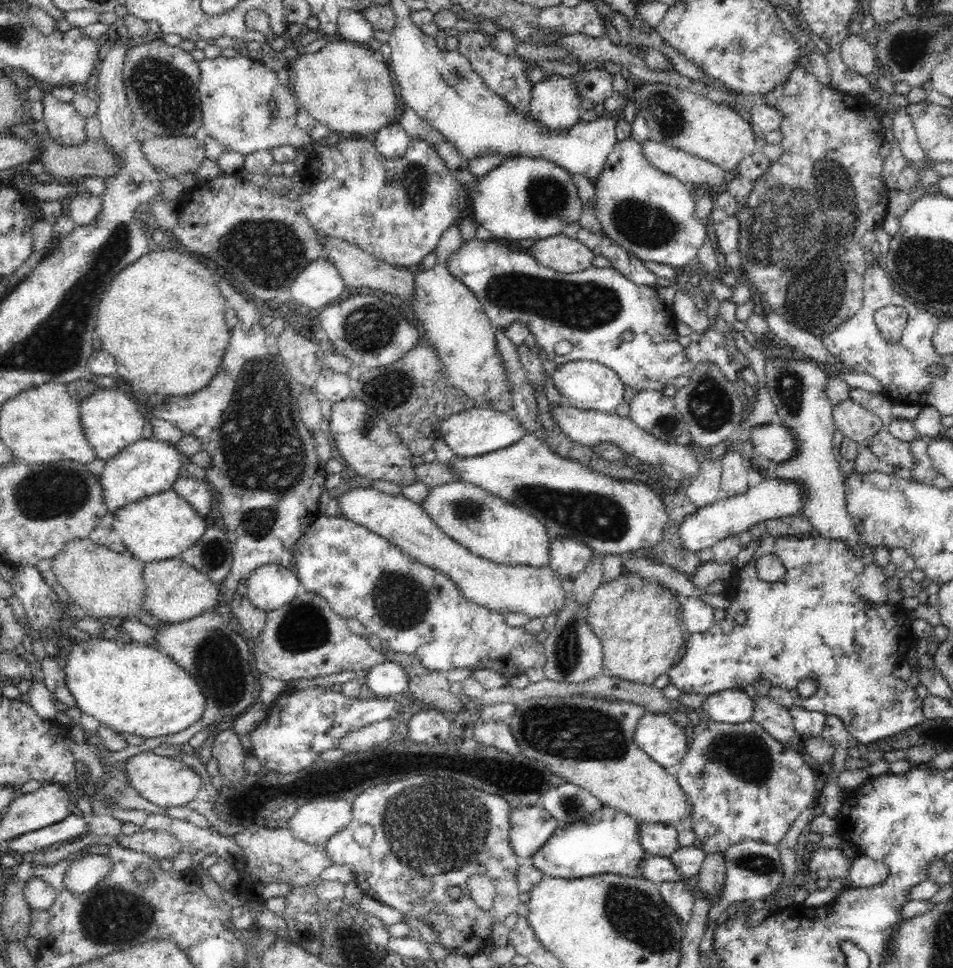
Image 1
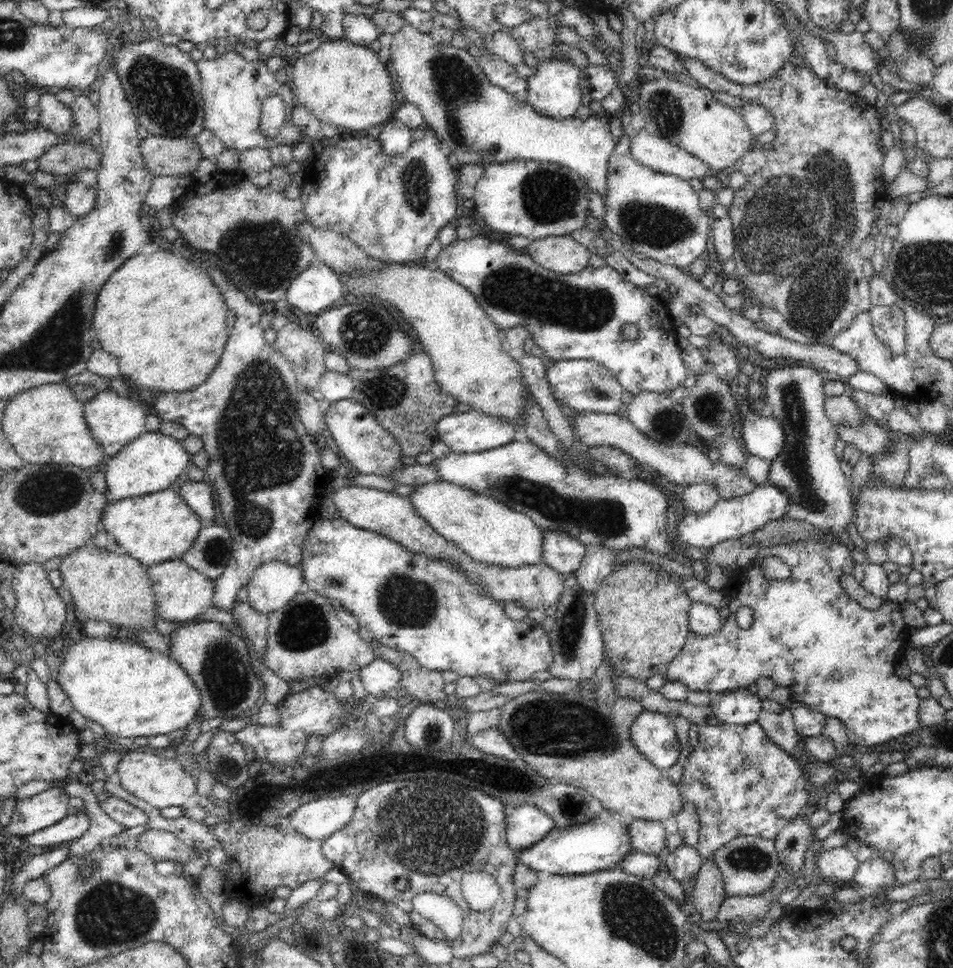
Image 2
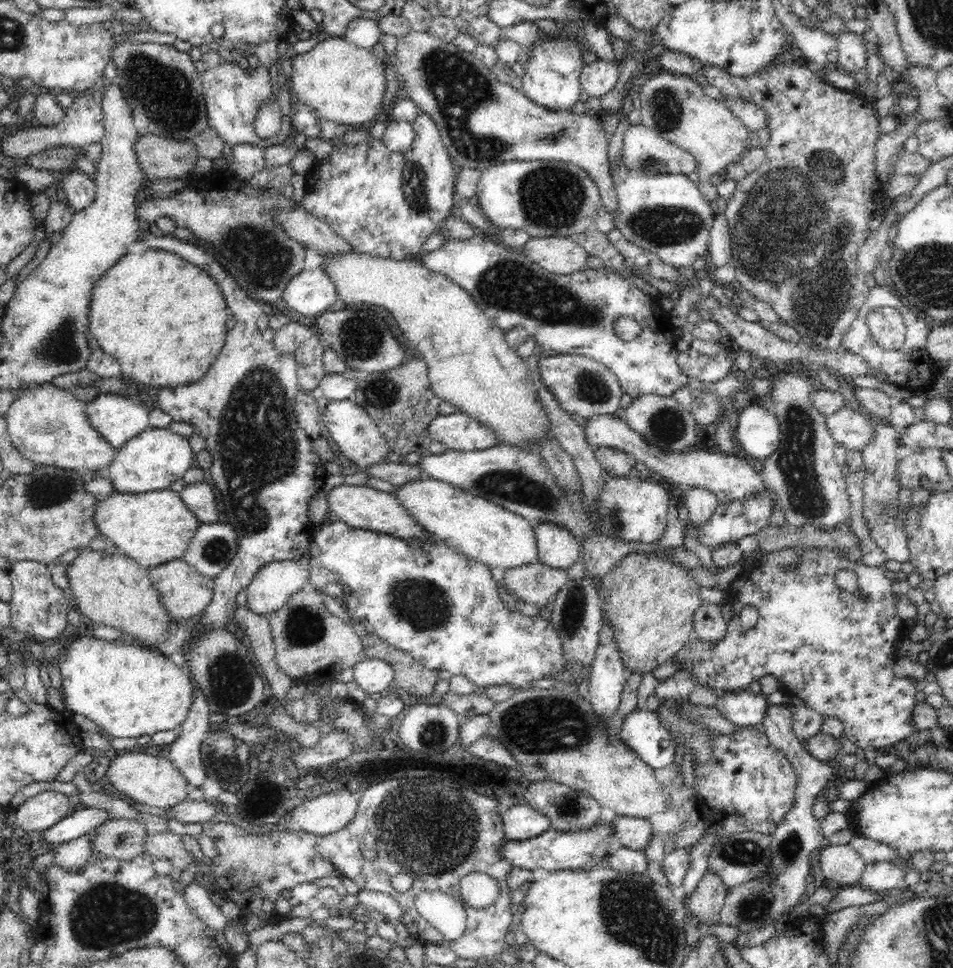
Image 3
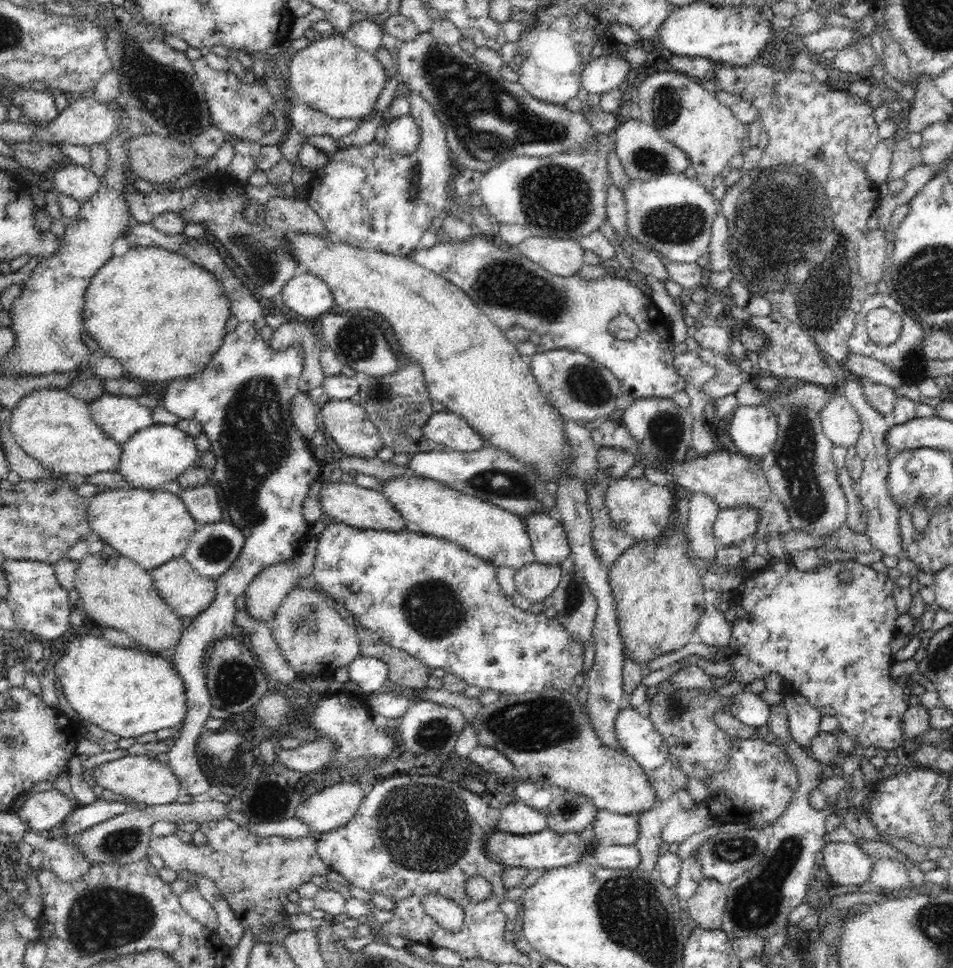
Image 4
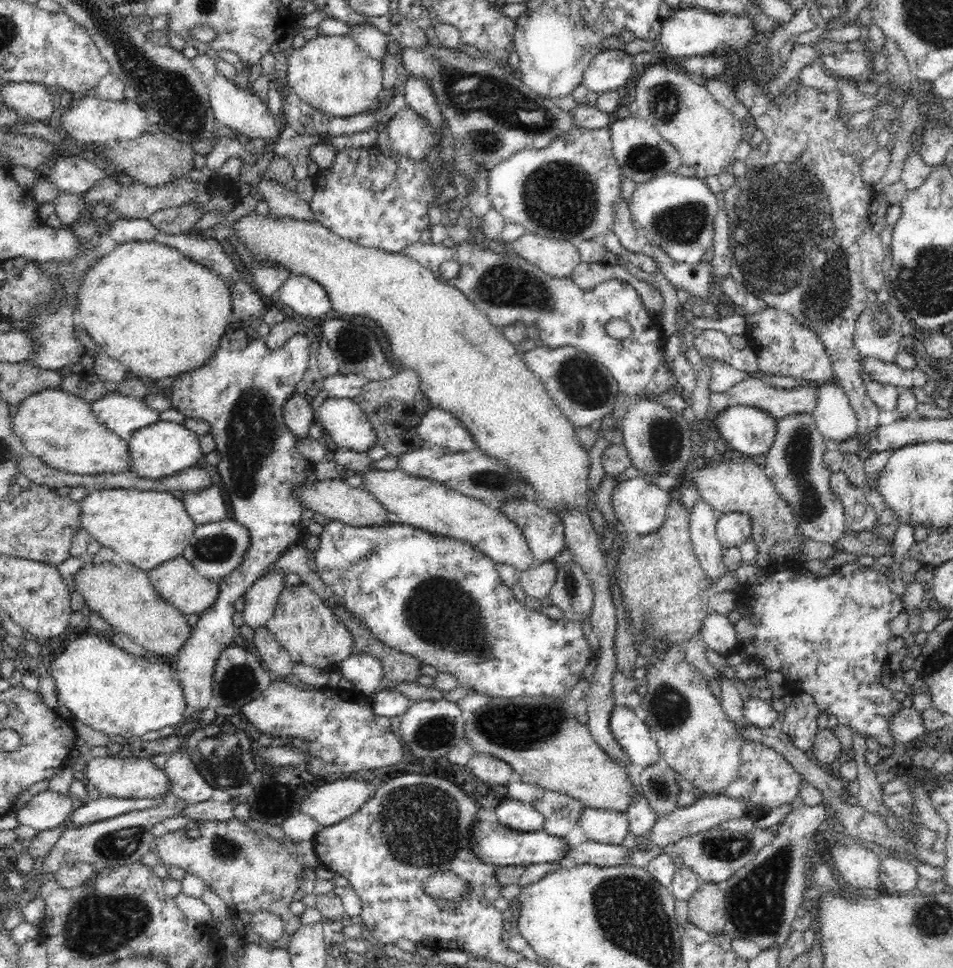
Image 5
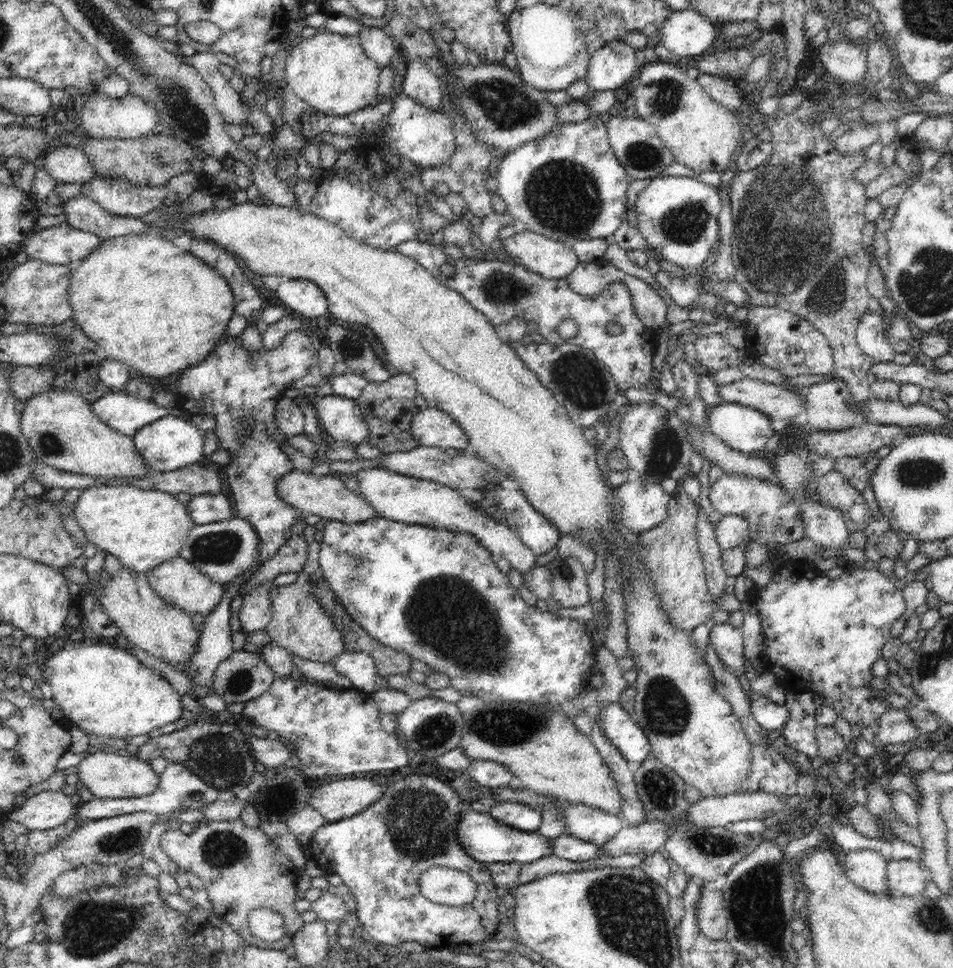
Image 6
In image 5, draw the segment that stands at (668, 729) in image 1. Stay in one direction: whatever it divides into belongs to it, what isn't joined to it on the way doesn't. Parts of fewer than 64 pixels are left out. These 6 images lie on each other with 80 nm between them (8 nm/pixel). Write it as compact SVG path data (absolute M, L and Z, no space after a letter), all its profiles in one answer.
M622 702L610 714L610 730L629 756L630 762L640 764L642 768L658 762L659 748L648 730L648 724L639 720L635 712L626 708Z

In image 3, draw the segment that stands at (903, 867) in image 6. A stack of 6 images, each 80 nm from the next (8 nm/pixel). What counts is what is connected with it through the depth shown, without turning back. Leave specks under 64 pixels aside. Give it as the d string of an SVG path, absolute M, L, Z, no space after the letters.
M876 862L866 865L860 876L859 886L876 891L901 888L904 876L904 868L894 862Z

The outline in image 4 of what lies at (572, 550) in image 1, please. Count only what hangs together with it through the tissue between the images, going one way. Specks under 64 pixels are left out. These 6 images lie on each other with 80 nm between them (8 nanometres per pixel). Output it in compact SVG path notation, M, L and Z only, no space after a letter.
M532 511L525 517L520 517L522 517L524 524L526 525L526 532L531 540L536 562L545 565L560 566L563 560L569 558L571 553L569 540L561 521L552 518L552 515L550 515L550 513L546 513L546 511Z

